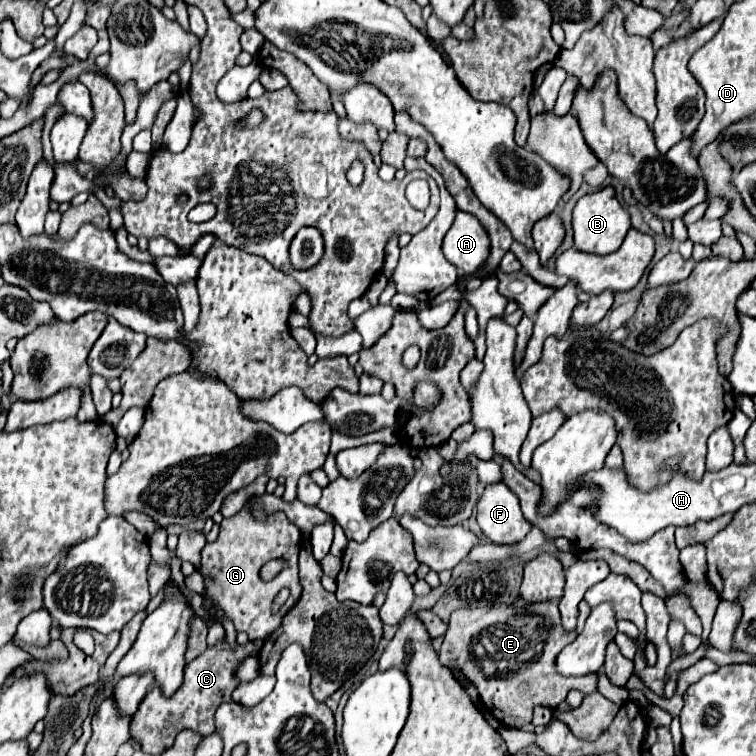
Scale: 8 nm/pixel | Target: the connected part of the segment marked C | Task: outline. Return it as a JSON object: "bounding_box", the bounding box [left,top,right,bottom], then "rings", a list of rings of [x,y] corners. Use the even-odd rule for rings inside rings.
{"bounding_box":[130,641,254,755],"rings":[[[226,641],[218,647],[208,647],[200,657],[196,657],[192,663],[186,665],[184,683],[170,699],[162,699],[158,687],[154,687],[142,699],[138,711],[130,721],[132,739],[142,745],[144,753],[162,755],[166,749],[174,745],[174,739],[182,729],[192,729],[200,735],[214,733],[214,711],[218,709],[220,703],[232,701],[232,691],[238,685],[238,679],[234,677],[234,669],[236,663],[246,655],[254,655],[252,643],[238,645],[236,651],[232,651]]]}

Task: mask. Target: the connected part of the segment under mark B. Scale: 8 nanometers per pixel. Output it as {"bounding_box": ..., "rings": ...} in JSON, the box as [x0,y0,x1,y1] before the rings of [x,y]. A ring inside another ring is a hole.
{"bounding_box":[572,187,630,255],"rings":[[[604,187],[596,193],[588,193],[578,199],[572,211],[572,227],[574,227],[574,247],[592,255],[606,255],[620,247],[626,231],[630,229],[630,215],[620,207],[614,197],[612,187]]]}

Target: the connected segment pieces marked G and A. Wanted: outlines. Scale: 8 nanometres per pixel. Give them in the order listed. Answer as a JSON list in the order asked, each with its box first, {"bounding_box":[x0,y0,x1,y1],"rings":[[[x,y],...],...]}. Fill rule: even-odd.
[{"bounding_box":[198,507,302,641],"rings":[[[244,507],[238,515],[224,519],[218,539],[214,543],[208,543],[202,549],[202,559],[200,559],[200,569],[198,569],[206,585],[206,593],[202,595],[204,611],[206,611],[204,621],[218,623],[218,619],[212,615],[212,609],[220,609],[234,623],[236,631],[248,633],[250,641],[266,639],[270,633],[274,633],[280,627],[282,617],[294,607],[294,603],[302,595],[302,585],[298,577],[300,541],[302,541],[300,529],[294,523],[290,523],[282,511],[276,511],[266,521],[256,521],[248,513],[248,507]],[[276,557],[284,557],[286,567],[270,583],[264,583],[258,577],[258,571],[266,561],[276,559]],[[282,587],[290,589],[290,597],[282,605],[282,609],[276,615],[272,615],[270,611],[272,599]]]},{"bounding_box":[442,209,490,273],"rings":[[[458,209],[456,219],[442,241],[442,251],[462,273],[478,273],[490,251],[490,239],[474,215]]]}]

